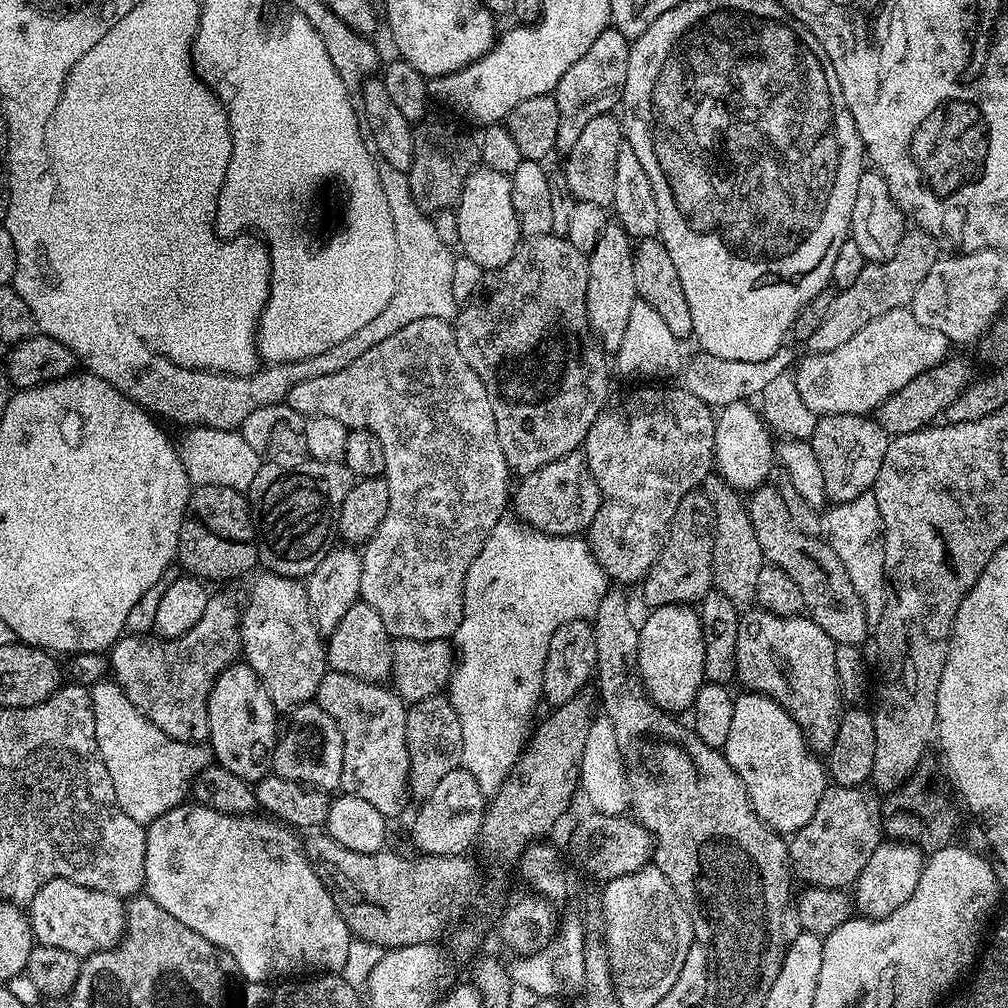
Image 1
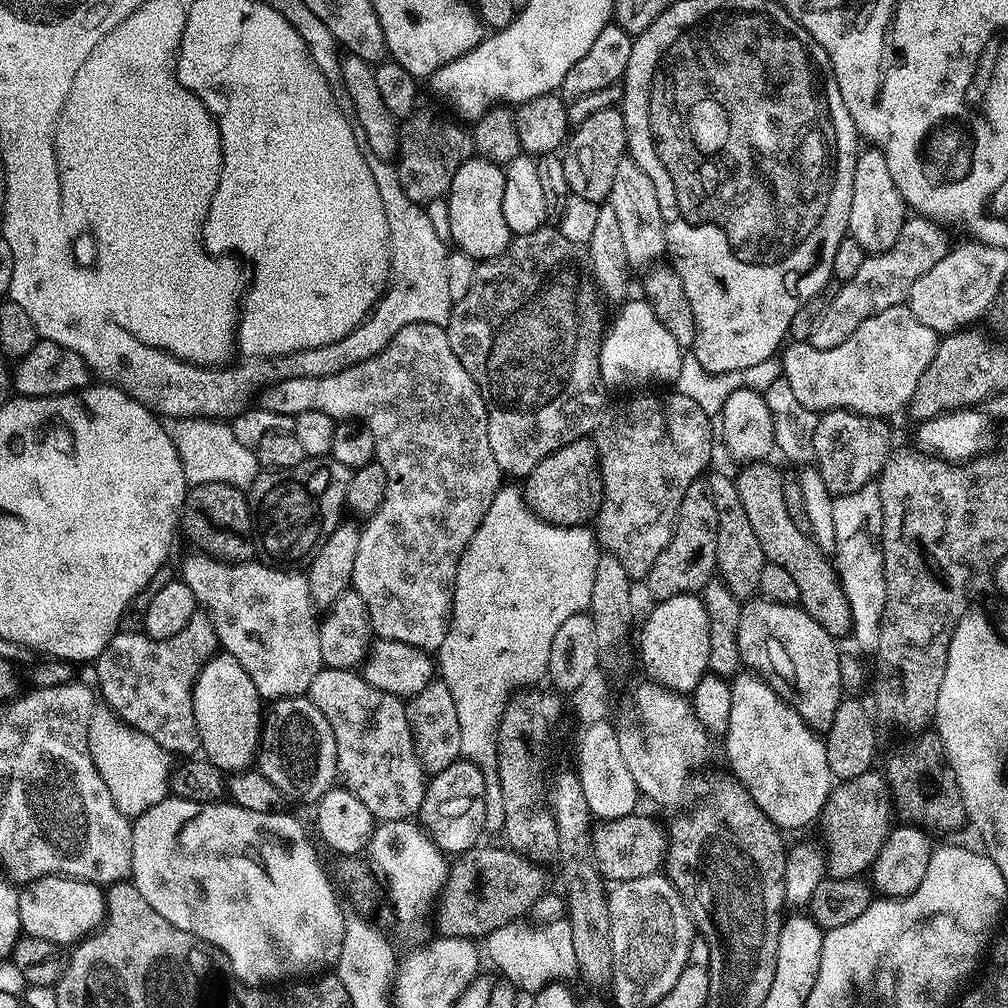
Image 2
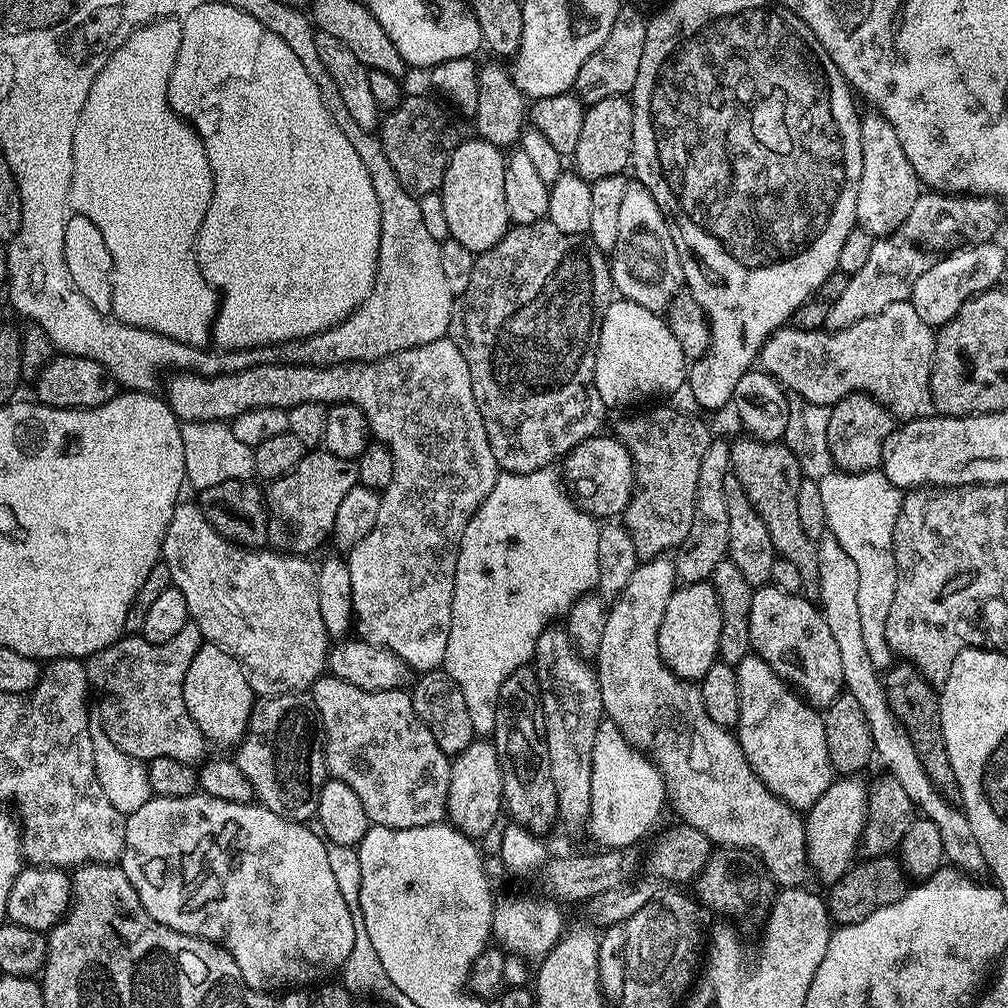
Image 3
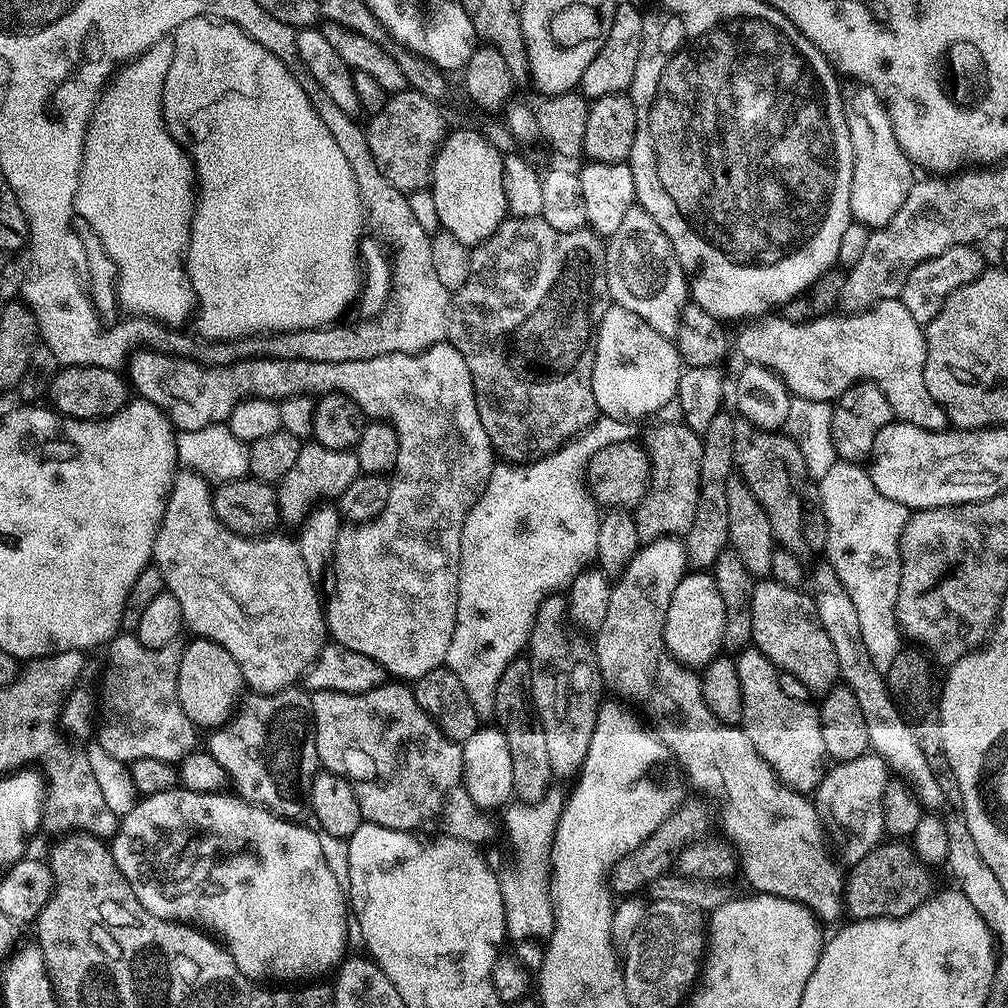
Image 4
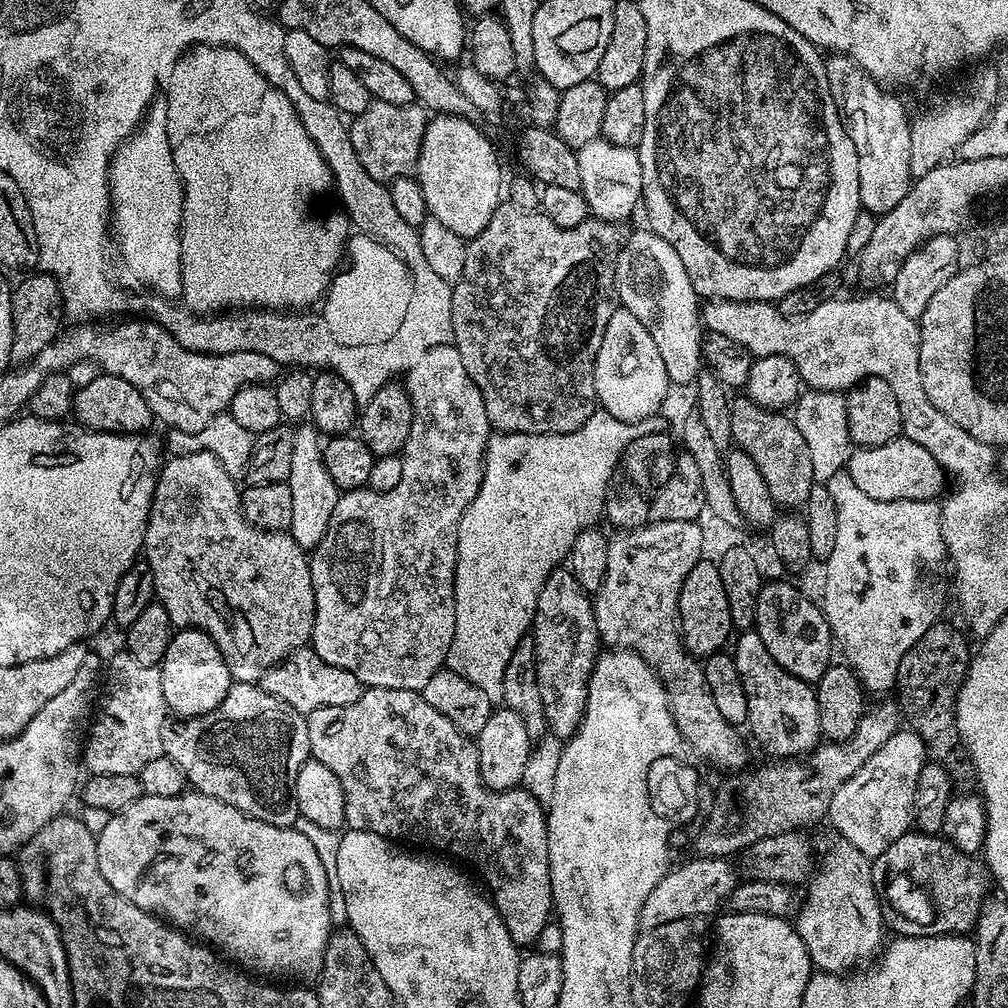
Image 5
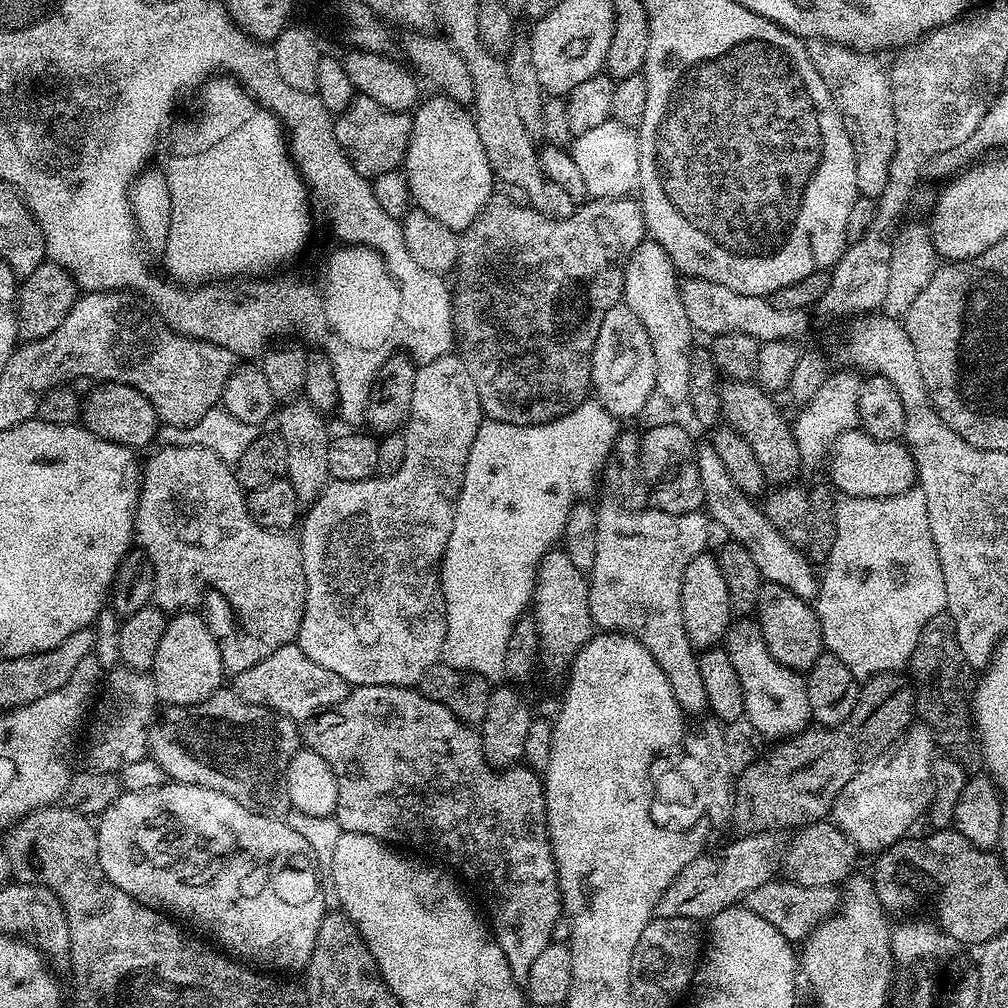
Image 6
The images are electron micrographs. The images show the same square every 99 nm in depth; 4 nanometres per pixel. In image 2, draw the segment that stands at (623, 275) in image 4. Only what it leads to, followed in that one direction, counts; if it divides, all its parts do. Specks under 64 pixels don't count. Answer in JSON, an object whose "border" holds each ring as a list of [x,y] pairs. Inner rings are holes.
{"border":[[[630,158],[618,162],[618,170],[614,174],[614,186],[610,190],[607,203],[611,204],[618,217],[618,227],[622,233],[626,262],[633,273],[643,273],[665,259],[668,250],[668,239],[662,218],[662,206],[658,206],[658,190],[654,182],[650,182],[650,174],[642,170]]]}

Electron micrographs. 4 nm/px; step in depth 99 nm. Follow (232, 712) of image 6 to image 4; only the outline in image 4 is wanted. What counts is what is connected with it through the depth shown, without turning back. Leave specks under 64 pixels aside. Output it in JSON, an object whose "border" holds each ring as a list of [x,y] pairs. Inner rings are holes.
{"border":[[[299,687],[245,695],[231,720],[211,729],[207,736],[206,751],[236,787],[233,789],[240,799],[293,822],[309,811],[308,791],[321,762],[316,753],[310,700]]]}

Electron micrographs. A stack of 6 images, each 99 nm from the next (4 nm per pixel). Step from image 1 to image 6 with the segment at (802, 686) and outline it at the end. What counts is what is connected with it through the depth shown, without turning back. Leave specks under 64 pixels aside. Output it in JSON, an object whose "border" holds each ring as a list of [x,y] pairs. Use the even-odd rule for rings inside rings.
{"border":[[[765,583],[760,591],[755,615],[766,638],[766,646],[770,646],[770,654],[782,666],[797,670],[807,670],[818,662],[818,658],[825,651],[824,635],[820,629],[820,618],[816,615],[815,607],[809,601],[798,598],[798,594],[790,594],[777,584]]]}

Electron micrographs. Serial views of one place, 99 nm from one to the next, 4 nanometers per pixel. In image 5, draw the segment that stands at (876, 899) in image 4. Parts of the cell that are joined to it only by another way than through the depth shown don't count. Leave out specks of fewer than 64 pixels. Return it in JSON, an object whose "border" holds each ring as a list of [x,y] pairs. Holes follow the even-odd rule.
{"border":[[[909,830],[875,856],[872,877],[884,923],[900,936],[971,933],[989,895],[988,884],[990,888],[989,873],[979,859],[955,848],[943,835],[919,830]]]}

